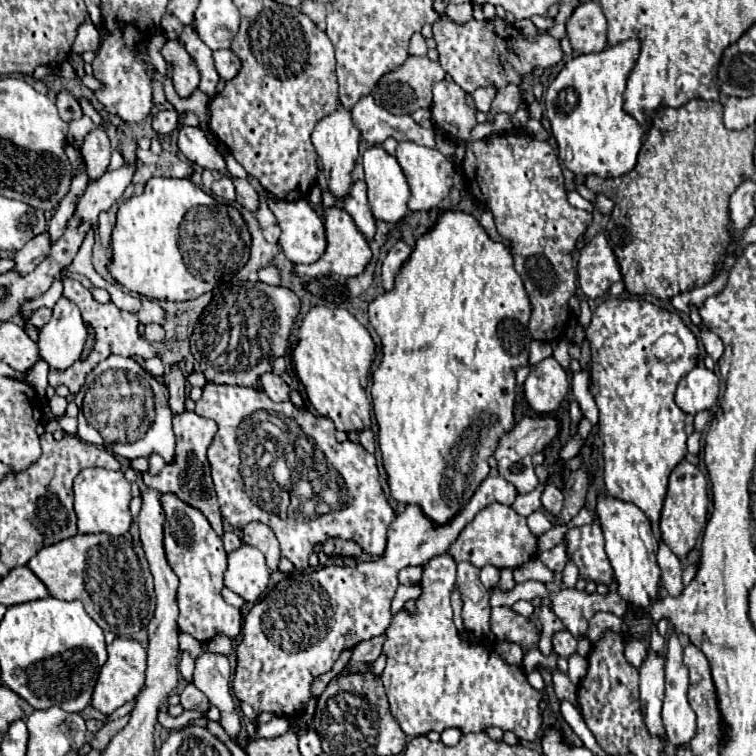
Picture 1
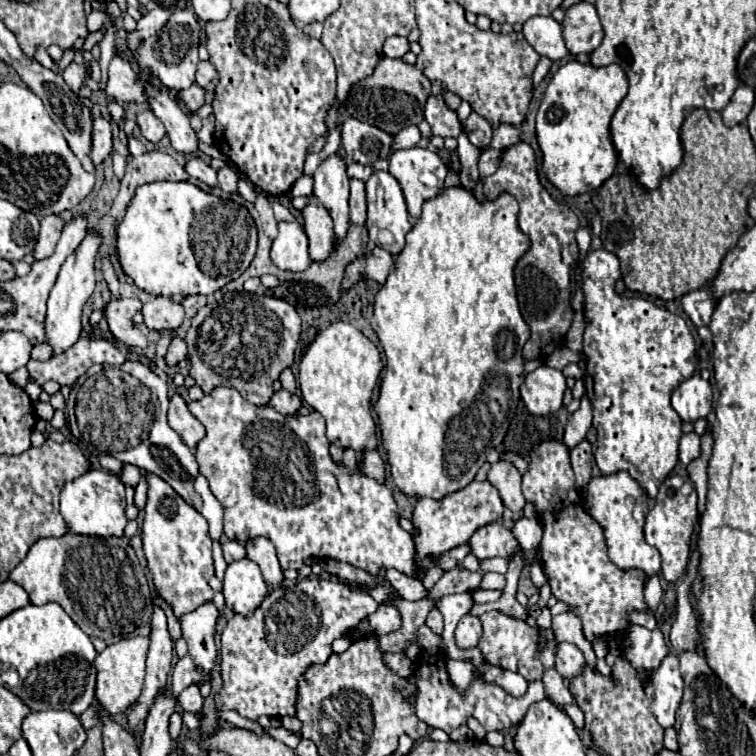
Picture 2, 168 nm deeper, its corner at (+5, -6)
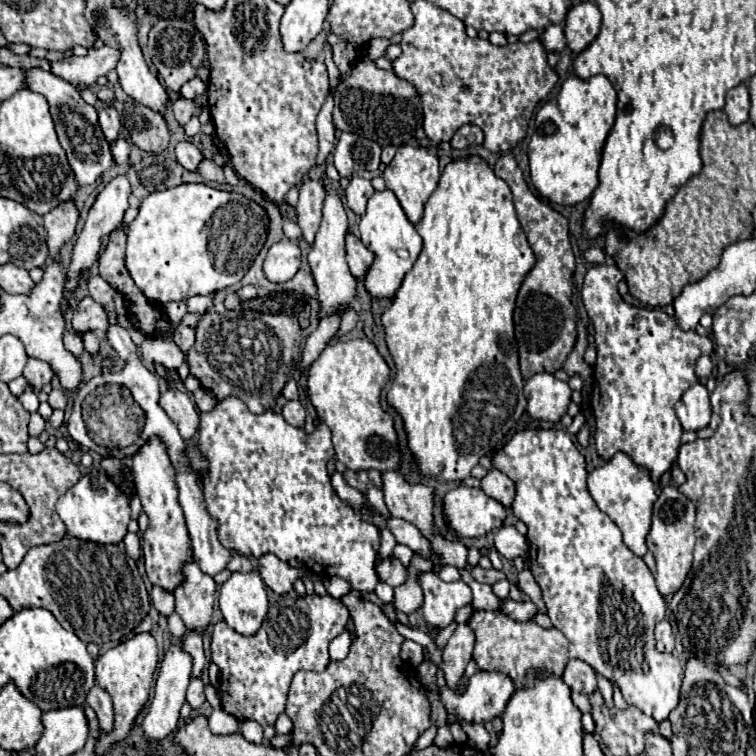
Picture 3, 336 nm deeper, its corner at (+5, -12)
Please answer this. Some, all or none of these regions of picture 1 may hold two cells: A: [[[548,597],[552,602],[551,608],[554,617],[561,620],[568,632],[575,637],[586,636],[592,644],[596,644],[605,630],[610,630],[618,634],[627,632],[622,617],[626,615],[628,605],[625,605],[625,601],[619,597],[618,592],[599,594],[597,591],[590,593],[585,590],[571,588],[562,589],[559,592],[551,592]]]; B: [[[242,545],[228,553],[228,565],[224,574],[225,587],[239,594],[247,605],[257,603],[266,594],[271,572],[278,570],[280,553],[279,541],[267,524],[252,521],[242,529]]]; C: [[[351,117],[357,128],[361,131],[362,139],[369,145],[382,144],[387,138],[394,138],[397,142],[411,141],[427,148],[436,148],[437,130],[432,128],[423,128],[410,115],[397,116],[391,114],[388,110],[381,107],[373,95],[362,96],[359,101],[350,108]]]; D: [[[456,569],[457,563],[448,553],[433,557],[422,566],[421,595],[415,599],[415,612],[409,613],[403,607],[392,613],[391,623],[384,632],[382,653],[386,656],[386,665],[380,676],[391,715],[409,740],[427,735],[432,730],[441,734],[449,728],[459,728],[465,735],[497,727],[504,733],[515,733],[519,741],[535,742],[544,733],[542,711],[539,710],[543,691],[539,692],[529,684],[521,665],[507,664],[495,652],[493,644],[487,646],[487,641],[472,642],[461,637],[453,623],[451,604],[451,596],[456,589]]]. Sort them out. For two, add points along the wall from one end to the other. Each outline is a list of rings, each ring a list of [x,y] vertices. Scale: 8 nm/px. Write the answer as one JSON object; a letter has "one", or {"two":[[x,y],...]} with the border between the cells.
{"A":{"two":[[621,618],[609,611],[598,611],[589,620],[585,632],[586,635]]},"B":{"two":[[242,543],[256,547],[263,554],[265,563],[271,571]]},"C":"one","D":"one"}

